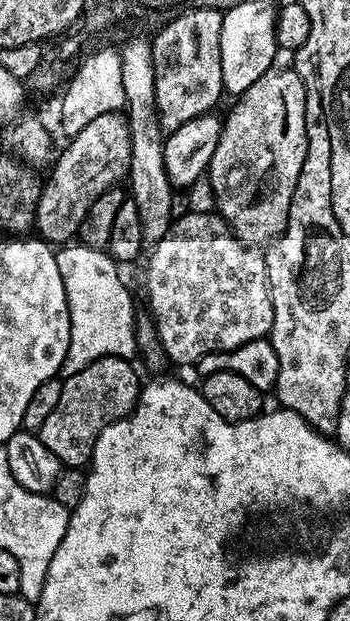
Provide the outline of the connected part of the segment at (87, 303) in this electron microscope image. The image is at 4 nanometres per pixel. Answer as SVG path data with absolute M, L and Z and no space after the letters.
M63 244L55 250L57 268L65 280L65 296L69 304L69 352L61 364L59 374L63 378L81 372L89 364L102 358L134 359L135 302L119 279L120 267L107 250L89 248L82 244Z

